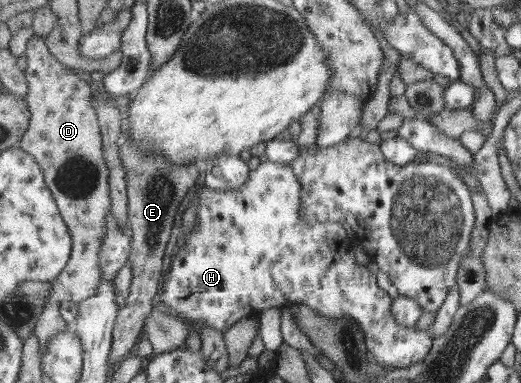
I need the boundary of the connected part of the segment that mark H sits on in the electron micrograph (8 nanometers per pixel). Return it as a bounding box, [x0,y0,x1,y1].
[159,161,434,367]

